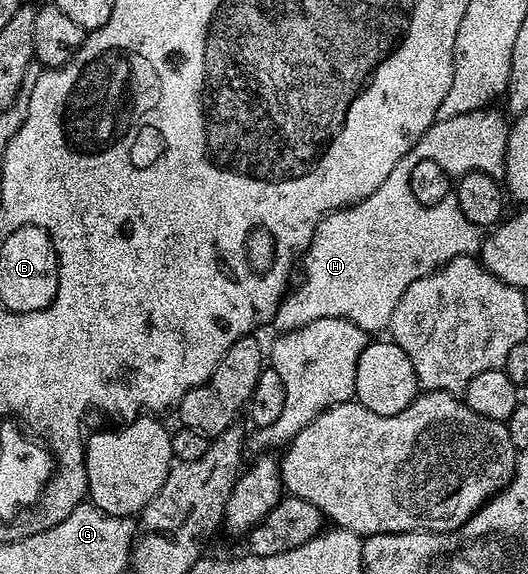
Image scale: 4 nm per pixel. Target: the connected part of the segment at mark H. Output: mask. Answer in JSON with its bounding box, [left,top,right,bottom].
[272,158,483,332]

